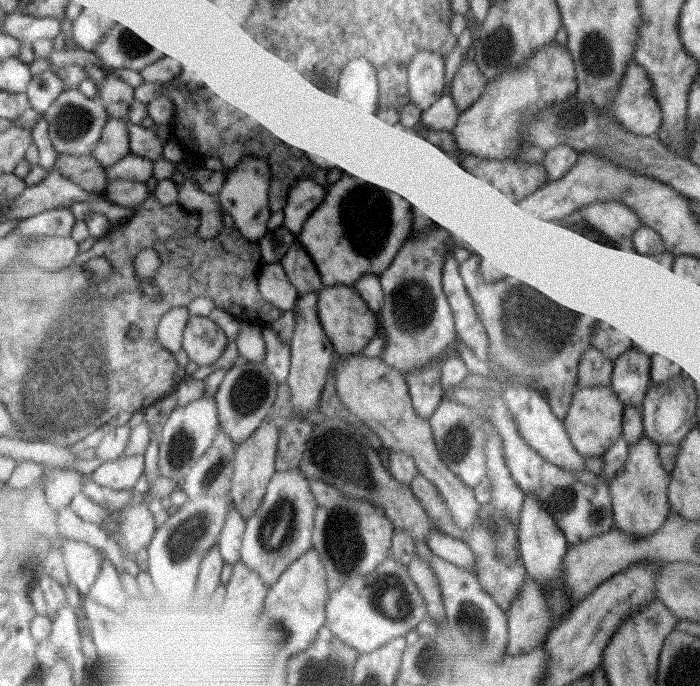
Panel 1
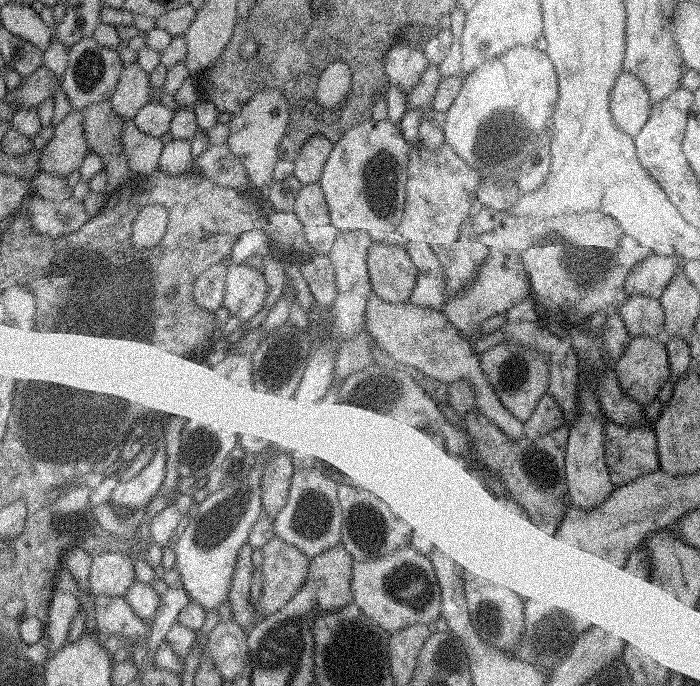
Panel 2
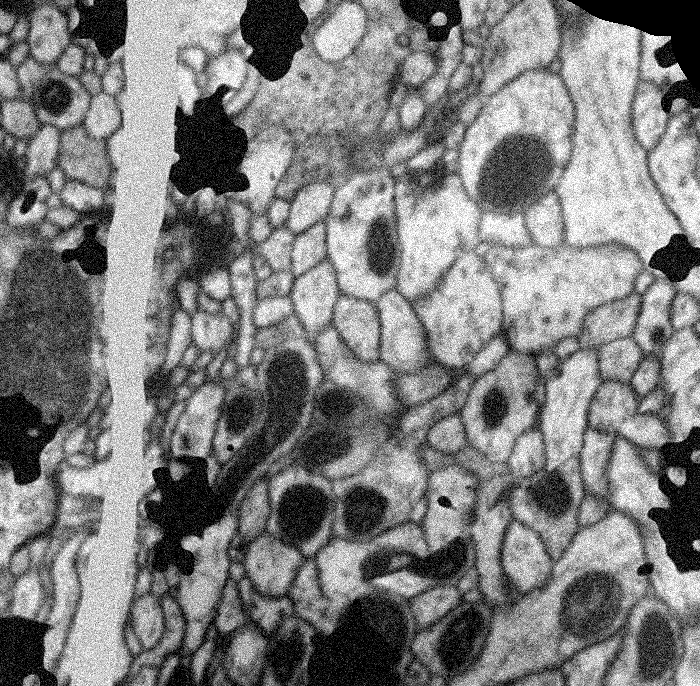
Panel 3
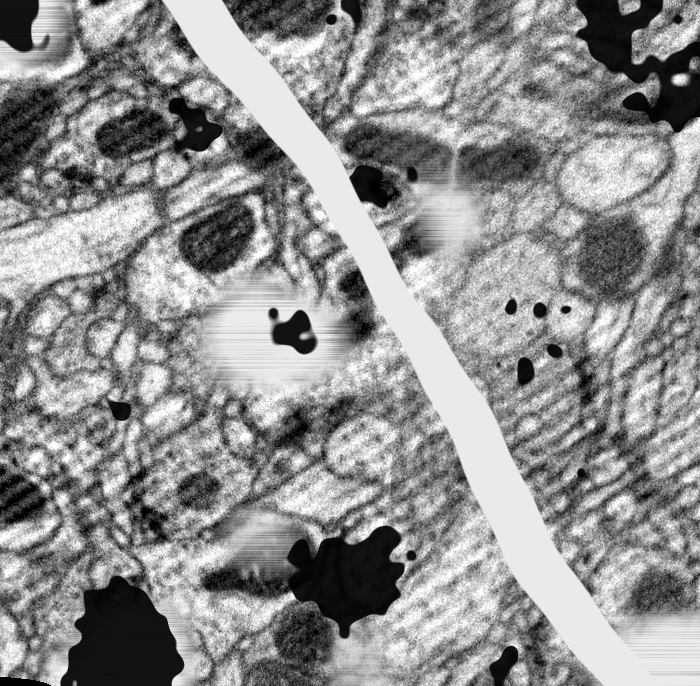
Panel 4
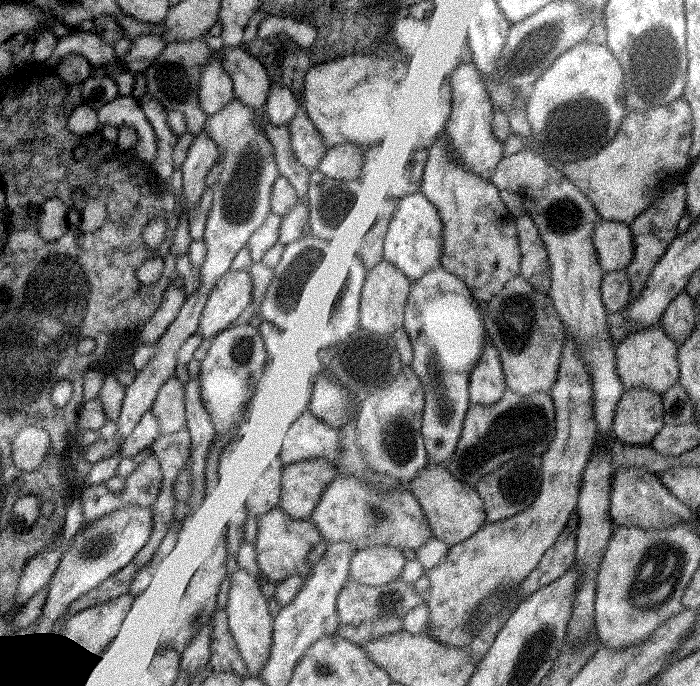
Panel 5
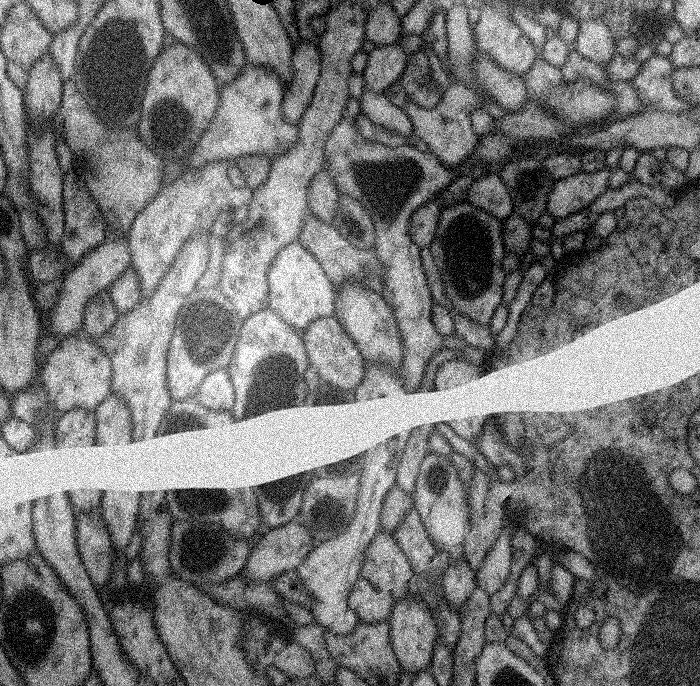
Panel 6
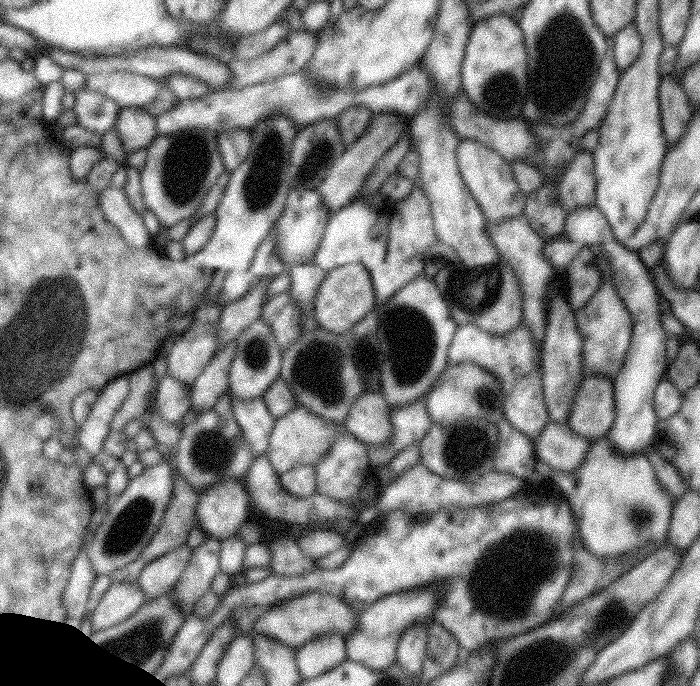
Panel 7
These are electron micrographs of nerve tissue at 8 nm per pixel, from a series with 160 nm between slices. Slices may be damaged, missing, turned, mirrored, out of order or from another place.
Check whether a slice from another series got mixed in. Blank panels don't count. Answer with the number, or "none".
4

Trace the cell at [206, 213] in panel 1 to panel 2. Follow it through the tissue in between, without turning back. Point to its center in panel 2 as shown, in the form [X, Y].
[221, 167]

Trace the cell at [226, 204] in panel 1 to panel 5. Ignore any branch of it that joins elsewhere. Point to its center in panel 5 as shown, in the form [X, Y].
[252, 83]

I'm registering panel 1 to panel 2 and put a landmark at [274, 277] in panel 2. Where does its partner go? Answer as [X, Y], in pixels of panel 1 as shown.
[234, 328]

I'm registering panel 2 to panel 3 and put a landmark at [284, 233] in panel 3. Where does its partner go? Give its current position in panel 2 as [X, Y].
[289, 185]

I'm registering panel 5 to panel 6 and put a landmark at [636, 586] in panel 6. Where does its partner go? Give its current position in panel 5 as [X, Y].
[16, 406]

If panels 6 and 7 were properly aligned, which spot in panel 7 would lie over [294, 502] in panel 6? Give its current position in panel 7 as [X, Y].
[386, 395]

